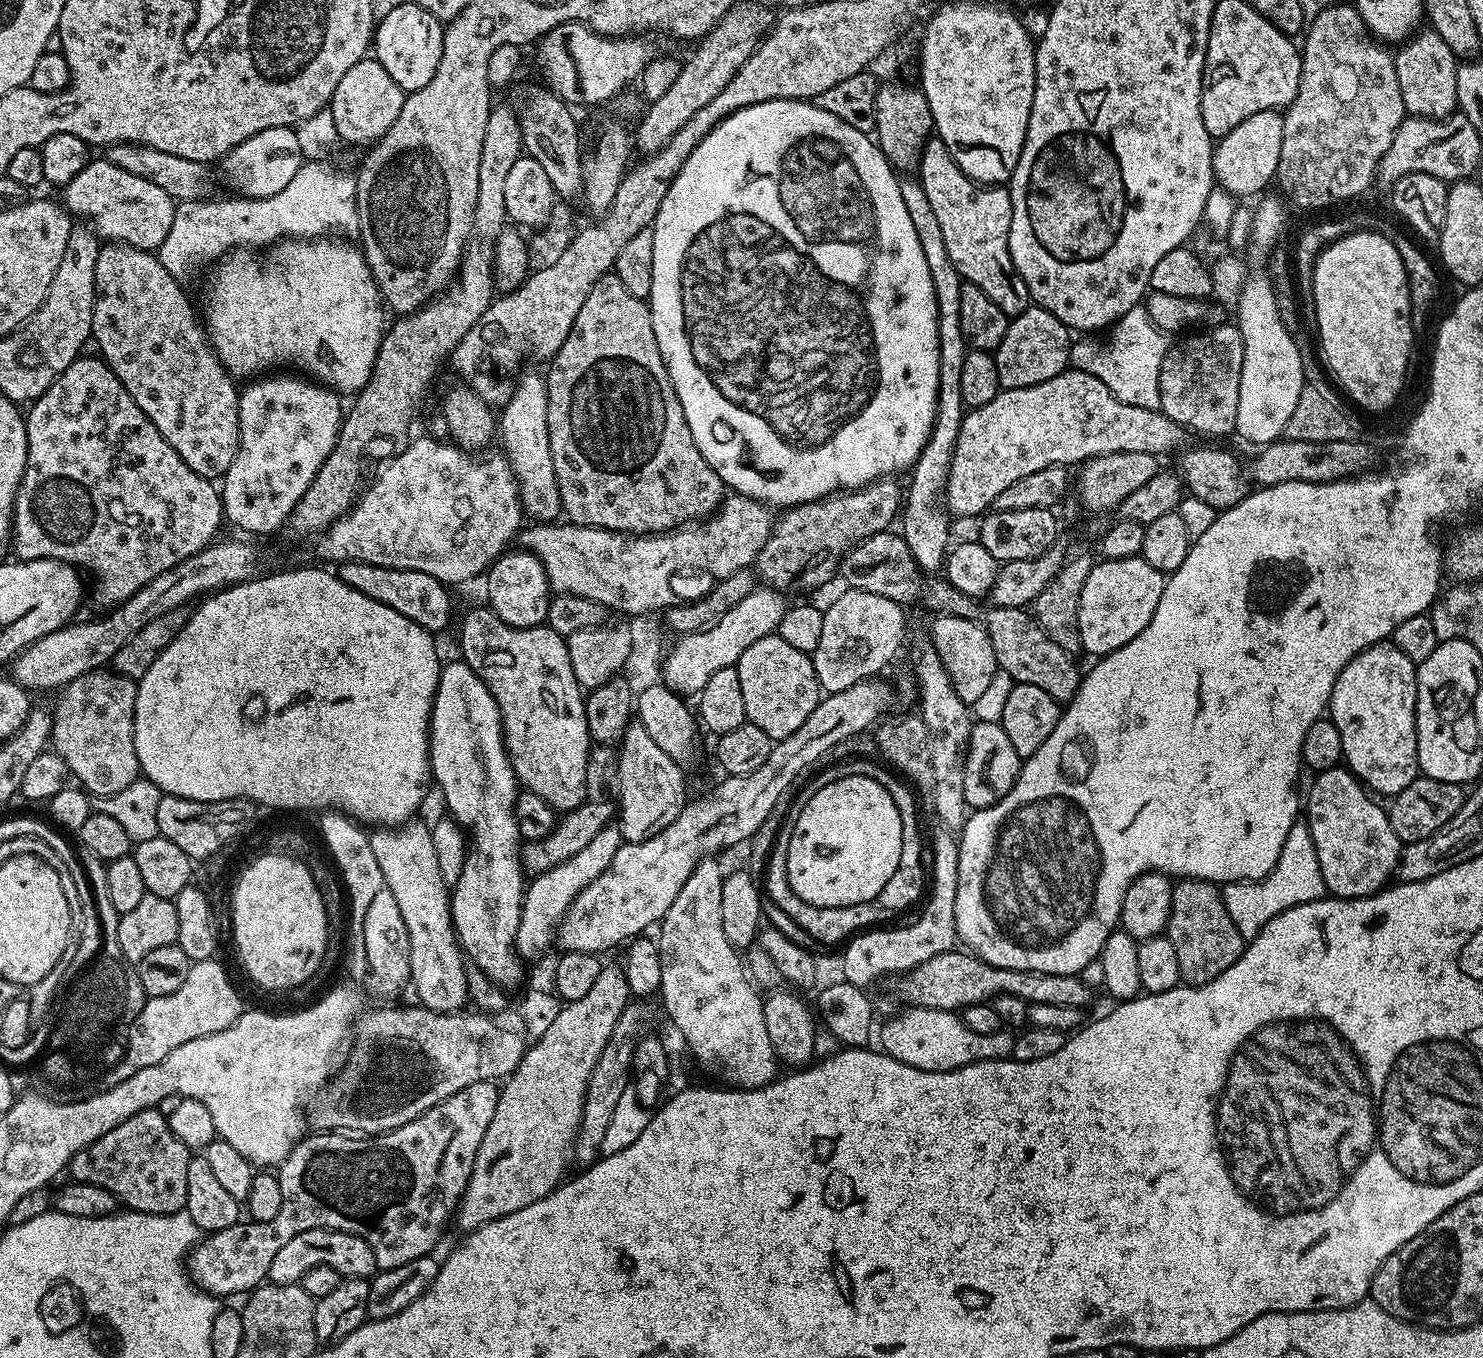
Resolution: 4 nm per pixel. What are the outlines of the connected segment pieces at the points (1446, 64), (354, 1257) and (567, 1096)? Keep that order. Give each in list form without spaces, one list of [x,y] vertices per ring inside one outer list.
[[[1420,30],[1408,37],[1395,49],[1394,59],[1398,86],[1402,86],[1402,102],[1409,116],[1421,116],[1431,120],[1440,120],[1457,111],[1458,78],[1456,65],[1458,58],[1431,30]]]
[[[315,1228],[295,1235],[278,1250],[274,1262],[270,1262],[268,1280],[274,1284],[299,1284],[306,1270],[314,1270],[314,1266],[331,1266],[342,1278],[353,1280],[368,1280],[378,1271],[374,1250],[361,1236],[333,1228]]]
[[[605,963],[593,988],[583,998],[567,1001],[546,1034],[535,1037],[533,1044],[536,1045],[533,1048],[532,1045],[525,1047],[520,1064],[500,1088],[494,1119],[490,1121],[490,1126],[486,1126],[486,1134],[474,1158],[470,1182],[460,1199],[460,1207],[454,1213],[454,1224],[461,1228],[461,1233],[467,1234],[483,1224],[506,1218],[514,1214],[514,1210],[522,1210],[522,1206],[530,1206],[560,1187],[566,1176],[564,1171],[568,1168],[568,1160],[570,1164],[570,1157],[574,1152],[580,1119],[584,1117],[586,1086],[590,1082],[590,1074],[594,1066],[598,1066],[598,1058],[614,1031],[614,1022],[618,1022],[622,1010],[629,1002],[630,993],[623,967],[616,965],[615,968],[614,965]]]

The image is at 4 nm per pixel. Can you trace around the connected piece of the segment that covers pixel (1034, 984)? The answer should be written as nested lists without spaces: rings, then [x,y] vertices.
[[[953,950],[934,954],[922,966],[913,968],[899,977],[896,988],[905,1000],[905,1005],[914,1008],[933,1008],[959,1013],[970,1004],[991,1002],[998,996],[1022,998],[1028,1005],[1046,1002],[1053,1006],[1074,1006],[1087,1009],[1092,1000],[1092,992],[1088,984],[1079,975],[1046,974],[1045,972],[1027,972],[1026,970],[1010,970],[996,968],[987,964],[979,956],[969,955],[967,951]]]

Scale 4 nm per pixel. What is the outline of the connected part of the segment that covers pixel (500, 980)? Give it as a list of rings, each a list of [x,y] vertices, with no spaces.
[[[456,658],[453,664],[445,663],[440,669],[438,690],[432,703],[432,719],[428,722],[428,760],[432,764],[433,781],[435,781],[437,785],[440,783],[440,792],[444,795],[445,806],[448,807],[447,815],[455,820],[466,833],[468,852],[465,854],[462,874],[458,878],[458,882],[451,885],[450,888],[452,898],[452,925],[456,928],[456,938],[460,941],[460,947],[465,957],[467,957],[475,967],[484,971],[486,975],[494,981],[495,984],[499,984],[501,988],[511,990],[511,988],[518,987],[524,980],[524,968],[520,965],[520,963],[522,963],[522,957],[520,953],[516,951],[516,935],[518,934],[518,926],[520,925],[520,911],[524,905],[524,890],[526,887],[526,873],[520,862],[522,841],[520,839],[520,831],[518,830],[518,822],[516,821],[518,781],[514,770],[510,766],[508,751],[504,749],[504,727],[500,721],[498,702],[490,694],[486,682],[482,682],[482,678],[478,674],[474,674],[474,670],[470,670],[470,666],[460,658]]]

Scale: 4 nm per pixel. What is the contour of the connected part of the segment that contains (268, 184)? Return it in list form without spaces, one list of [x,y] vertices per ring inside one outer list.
[[[271,128],[254,134],[254,138],[246,138],[234,150],[223,157],[222,164],[228,167],[228,180],[235,191],[242,196],[254,198],[270,198],[270,194],[278,194],[298,174],[298,170],[306,159],[298,138],[292,128]]]

